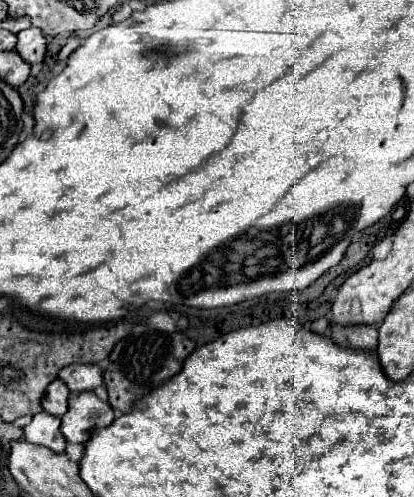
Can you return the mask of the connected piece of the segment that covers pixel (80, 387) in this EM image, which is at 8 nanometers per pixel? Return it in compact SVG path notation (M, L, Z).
M68 365L58 373L58 377L74 393L94 391L96 387L104 385L100 365Z

